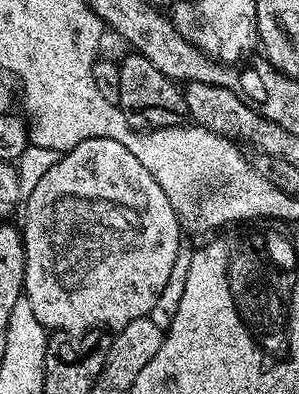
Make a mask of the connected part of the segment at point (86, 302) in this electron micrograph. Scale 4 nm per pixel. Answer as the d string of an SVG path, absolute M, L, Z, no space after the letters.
M93 138L92 140L84 140L80 144L76 144L76 148L65 151L61 155L59 162L54 162L42 175L38 178L38 183L30 190L30 195L25 195L24 206L26 202L26 219L20 222L20 233L22 235L22 247L26 249L26 281L24 283L24 296L28 300L28 304L32 304L32 312L36 312L36 320L40 320L40 324L46 327L50 332L61 332L67 336L81 336L91 332L117 332L132 320L140 320L149 315L150 309L156 304L157 297L163 292L164 286L168 283L168 276L171 275L172 264L175 263L177 246L183 241L184 231L178 224L178 217L172 208L172 204L168 200L168 196L164 196L164 188L160 188L160 184L156 184L156 180L152 176L152 172L148 172L148 168L144 168L144 164L140 164L140 160L136 160L136 156L132 156L132 152L128 152L128 148L124 148L124 144L116 144L116 140L104 140L103 138Z

